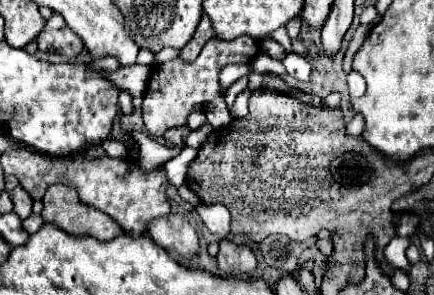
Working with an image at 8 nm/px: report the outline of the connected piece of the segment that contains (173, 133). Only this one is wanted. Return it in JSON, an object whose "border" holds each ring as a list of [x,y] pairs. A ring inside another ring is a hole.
{"border":[[[181,127],[181,129],[171,129],[169,133],[165,133],[163,137],[167,139],[167,145],[171,147],[183,147],[185,145],[185,137],[189,135],[189,129],[187,127]]]}

